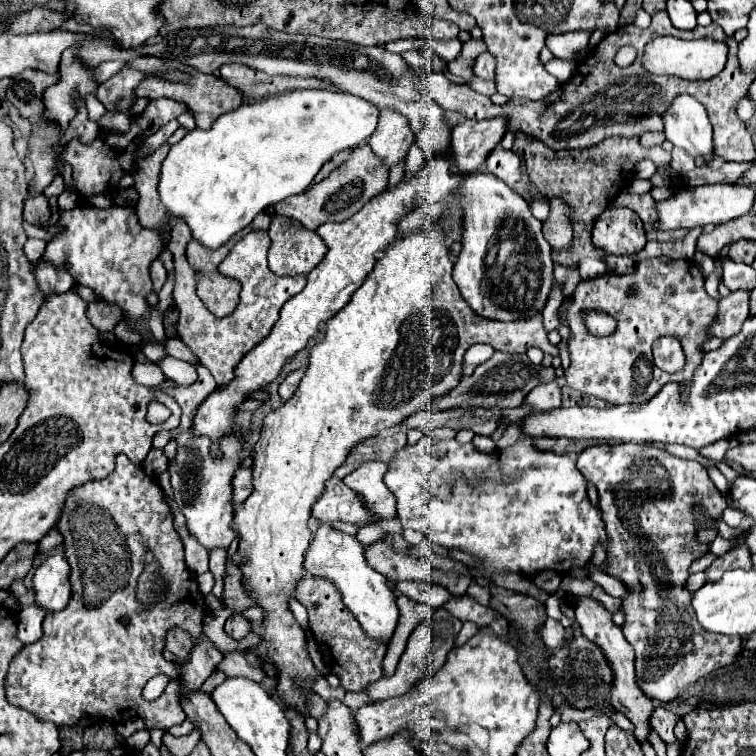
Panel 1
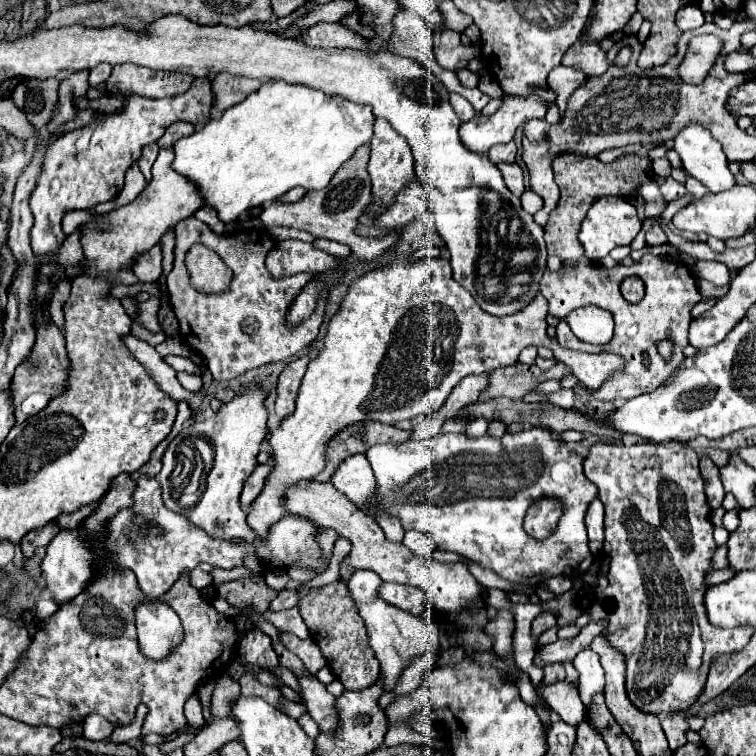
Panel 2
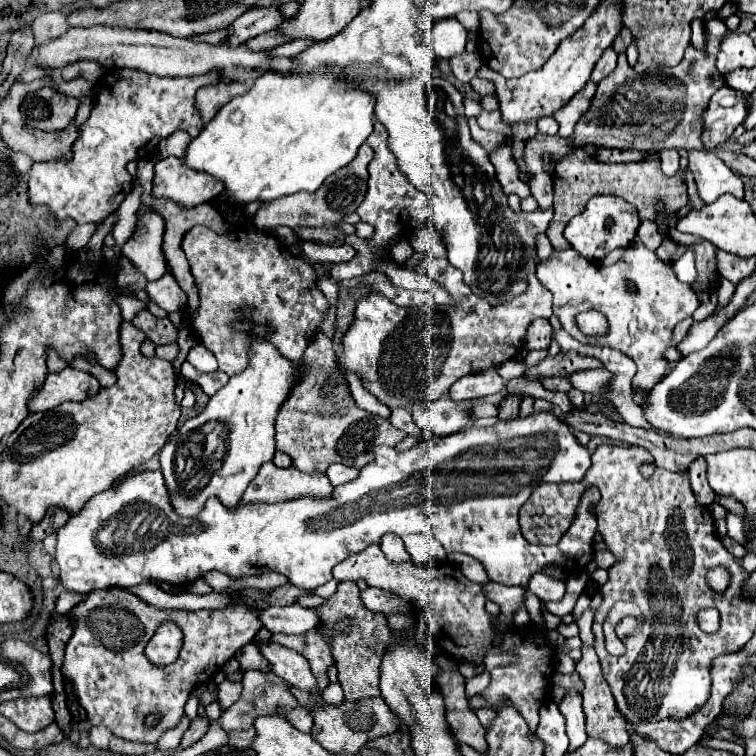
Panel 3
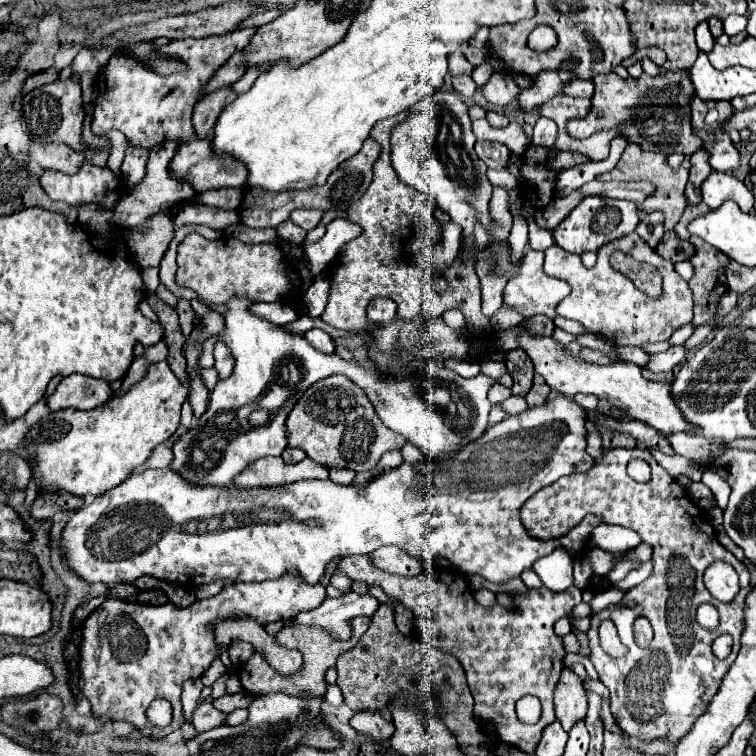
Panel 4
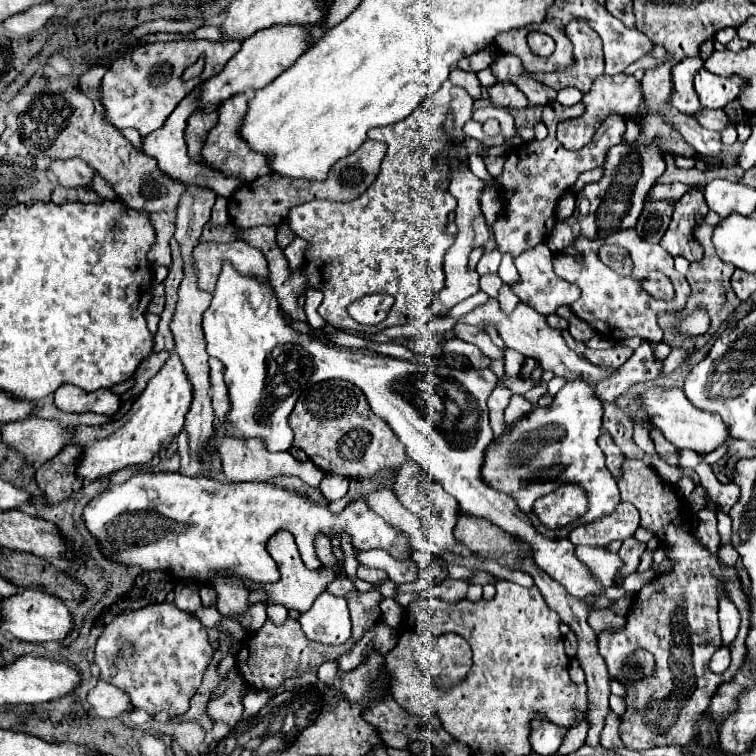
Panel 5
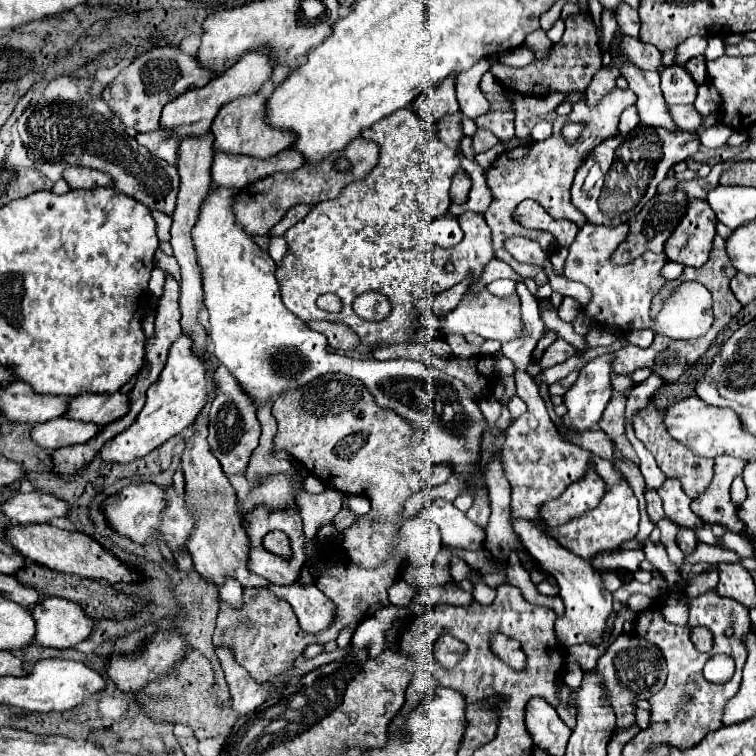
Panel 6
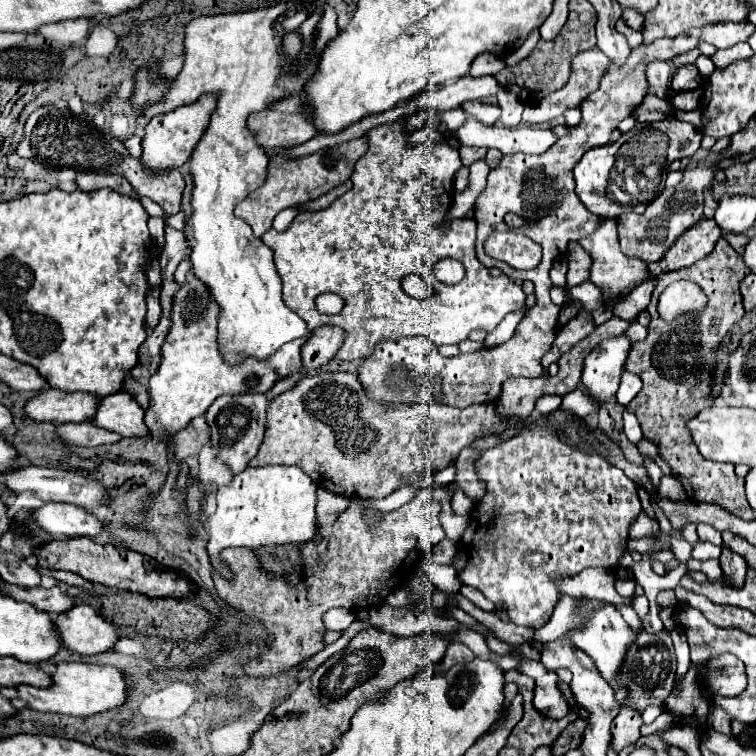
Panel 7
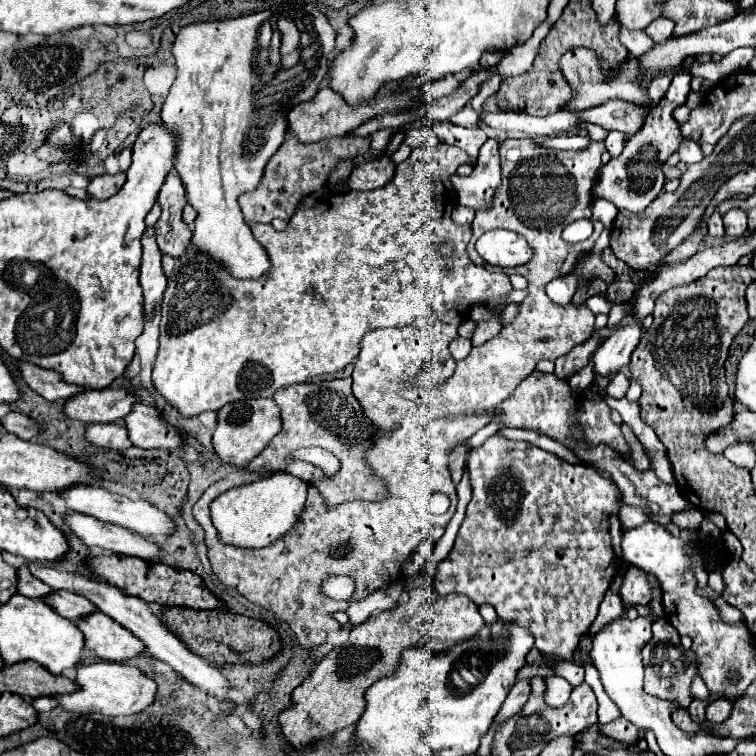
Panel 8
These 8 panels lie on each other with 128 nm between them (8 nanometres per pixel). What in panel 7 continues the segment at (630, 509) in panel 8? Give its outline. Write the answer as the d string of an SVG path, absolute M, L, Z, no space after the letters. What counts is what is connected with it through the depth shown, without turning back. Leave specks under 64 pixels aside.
M642 511L631 525L629 536L630 538L638 539L644 537L645 534L656 532L658 529L659 524L657 521L651 519Z

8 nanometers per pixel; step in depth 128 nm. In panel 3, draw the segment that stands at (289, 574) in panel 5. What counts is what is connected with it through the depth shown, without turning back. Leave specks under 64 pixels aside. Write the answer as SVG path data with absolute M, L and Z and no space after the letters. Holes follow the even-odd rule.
M292 584L278 586L268 592L270 600L252 600L236 596L232 604L218 610L158 610L138 600L124 588L96 590L82 604L72 608L74 634L66 644L62 674L72 680L82 708L92 726L104 724L112 734L134 742L156 742L166 730L174 728L184 714L184 704L190 692L218 674L222 666L248 642L254 640L262 622L258 614L270 606L290 606L300 596L312 596L310 590L300 590ZM160 622L174 622L184 638L176 662L156 666L144 656L146 642L154 636ZM160 714L156 728L144 726L144 716Z

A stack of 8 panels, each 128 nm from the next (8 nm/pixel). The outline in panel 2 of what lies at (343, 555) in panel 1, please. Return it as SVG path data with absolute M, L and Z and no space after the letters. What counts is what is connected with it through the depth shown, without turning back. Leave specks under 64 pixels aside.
M356 570L348 580L348 588L352 592L352 598L358 606L358 610L360 610L360 616L366 620L370 646L380 662L384 692L392 692L402 670L408 668L412 658L438 656L438 652L440 652L439 629L437 626L427 624L418 616L410 616L408 612L398 612L398 608L392 608L390 604L380 600L378 598L380 584L382 584L382 580L370 570Z

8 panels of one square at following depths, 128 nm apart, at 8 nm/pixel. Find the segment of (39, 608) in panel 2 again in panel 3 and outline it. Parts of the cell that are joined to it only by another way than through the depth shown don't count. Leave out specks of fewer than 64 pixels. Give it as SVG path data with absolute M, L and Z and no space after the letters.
M64 590L56 602L56 612L60 614L68 614L78 602L82 602L86 598L86 594L76 594L76 592L70 592L70 590Z

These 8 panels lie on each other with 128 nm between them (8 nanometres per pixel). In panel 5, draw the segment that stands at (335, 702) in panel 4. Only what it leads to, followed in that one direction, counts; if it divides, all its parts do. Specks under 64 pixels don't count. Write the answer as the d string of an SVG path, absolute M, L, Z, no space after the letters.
M336 660L334 662L326 662L320 670L318 670L318 680L320 682L326 682L328 684L328 680L334 680L338 676L338 664L336 664Z

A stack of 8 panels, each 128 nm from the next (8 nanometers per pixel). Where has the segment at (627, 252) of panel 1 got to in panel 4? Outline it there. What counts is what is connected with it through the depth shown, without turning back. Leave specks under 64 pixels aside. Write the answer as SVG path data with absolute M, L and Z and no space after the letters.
M588 196L584 198L568 216L552 230L556 246L568 252L596 252L602 244L608 244L620 236L634 232L638 226L638 208L630 200L612 200L606 196Z

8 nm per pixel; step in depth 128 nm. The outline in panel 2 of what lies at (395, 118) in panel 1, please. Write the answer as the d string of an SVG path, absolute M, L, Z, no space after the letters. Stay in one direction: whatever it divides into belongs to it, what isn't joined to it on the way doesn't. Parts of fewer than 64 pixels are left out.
M378 118L374 124L374 136L370 140L370 150L372 150L372 154L370 154L370 162L368 162L368 172L372 178L372 200L374 202L370 202L368 208L364 208L364 214L372 214L376 218L386 208L392 206L398 192L404 190L414 180L416 174L414 174L414 160L412 160L406 140L400 134L396 134L390 128L390 124L382 118Z

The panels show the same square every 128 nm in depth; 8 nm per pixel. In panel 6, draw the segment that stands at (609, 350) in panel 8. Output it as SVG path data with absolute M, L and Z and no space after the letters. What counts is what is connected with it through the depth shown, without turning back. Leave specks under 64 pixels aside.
M614 352L592 358L582 370L576 384L564 394L568 414L562 418L566 428L590 430L602 416L608 400L612 398L610 376L612 376Z

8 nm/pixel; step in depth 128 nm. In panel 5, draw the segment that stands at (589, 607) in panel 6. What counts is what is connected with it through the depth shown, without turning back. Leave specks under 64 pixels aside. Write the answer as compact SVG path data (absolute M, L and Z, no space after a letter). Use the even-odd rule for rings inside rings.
M230 262L222 264L222 272L218 276L216 288L212 292L212 302L204 312L204 334L208 344L208 354L218 358L224 364L224 380L230 390L232 410L226 426L216 424L218 432L214 436L214 446L220 444L224 434L252 438L258 436L266 442L270 452L286 452L292 446L292 430L288 426L288 416L298 400L300 388L312 386L330 378L344 378L356 384L368 398L368 404L376 416L388 422L398 440L406 448L406 456L418 462L428 474L436 476L442 488L452 494L460 502L460 510L464 514L480 516L518 540L526 540L530 548L534 548L534 562L540 570L544 570L550 578L560 582L568 594L576 598L600 596L604 594L604 586L594 578L590 568L576 558L574 544L568 538L548 540L540 532L534 530L528 514L524 514L516 500L510 494L498 492L490 488L482 480L482 464L486 456L486 448L492 442L492 430L488 426L488 408L486 398L496 386L496 376L492 370L452 370L452 380L458 388L464 390L468 402L464 402L468 414L458 408L452 412L452 428L450 426L432 426L414 404L414 396L410 394L410 362L398 360L382 354L364 354L352 350L338 350L314 336L300 334L282 314L278 298L270 288L266 278L244 276L232 268ZM278 386L286 386L286 394L274 394Z

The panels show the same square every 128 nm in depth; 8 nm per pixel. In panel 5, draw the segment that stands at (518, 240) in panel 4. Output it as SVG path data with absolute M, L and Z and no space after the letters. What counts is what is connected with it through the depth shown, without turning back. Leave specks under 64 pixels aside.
M504 254L502 258L502 264L500 264L500 270L498 270L498 276L506 282L506 284L518 284L518 270L514 266L514 258L510 254Z

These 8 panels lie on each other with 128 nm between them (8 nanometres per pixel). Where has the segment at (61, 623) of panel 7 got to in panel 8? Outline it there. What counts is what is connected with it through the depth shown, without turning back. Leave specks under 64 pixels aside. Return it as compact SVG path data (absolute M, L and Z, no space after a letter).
M94 612L86 618L80 618L78 628L86 638L86 648L96 652L98 658L108 662L124 662L134 656L140 656L146 646L132 632L122 628L116 620L108 618L102 612Z

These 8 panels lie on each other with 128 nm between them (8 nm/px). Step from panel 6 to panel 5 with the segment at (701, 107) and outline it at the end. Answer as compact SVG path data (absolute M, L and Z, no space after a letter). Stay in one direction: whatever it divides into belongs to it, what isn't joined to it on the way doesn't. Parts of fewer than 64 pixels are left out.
M700 68L694 78L696 94L700 98L700 104L704 108L724 108L728 102L732 102L740 90L746 86L746 82L738 76L732 78L722 78L706 68Z

